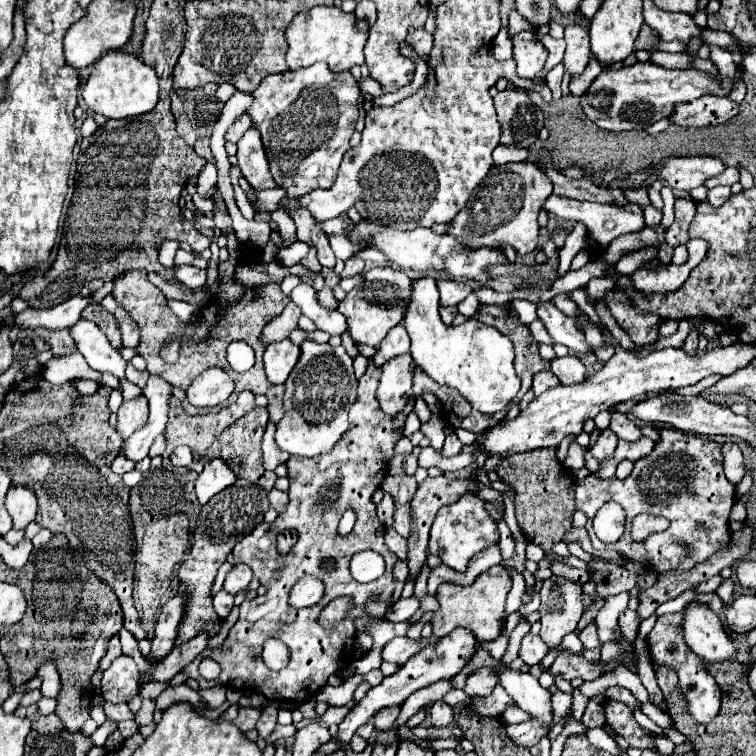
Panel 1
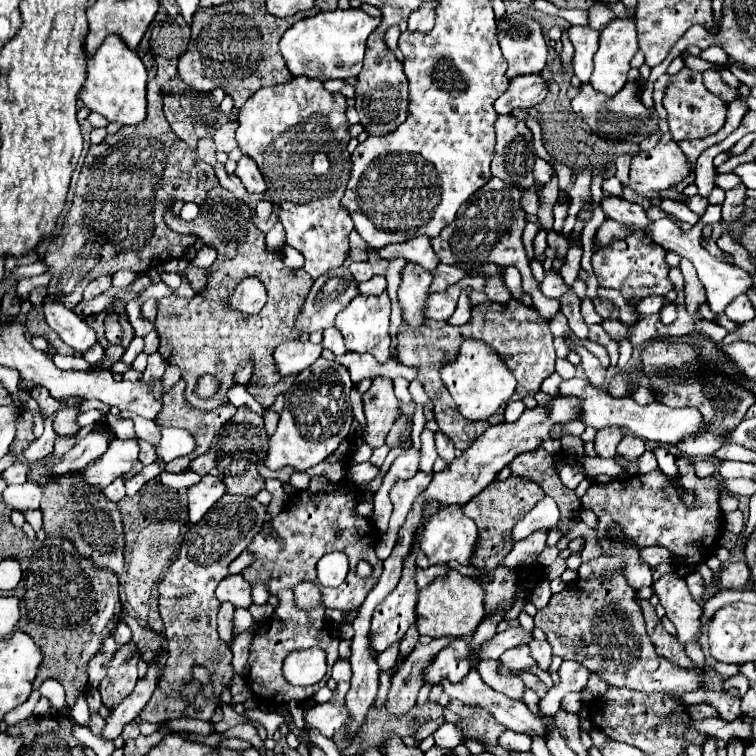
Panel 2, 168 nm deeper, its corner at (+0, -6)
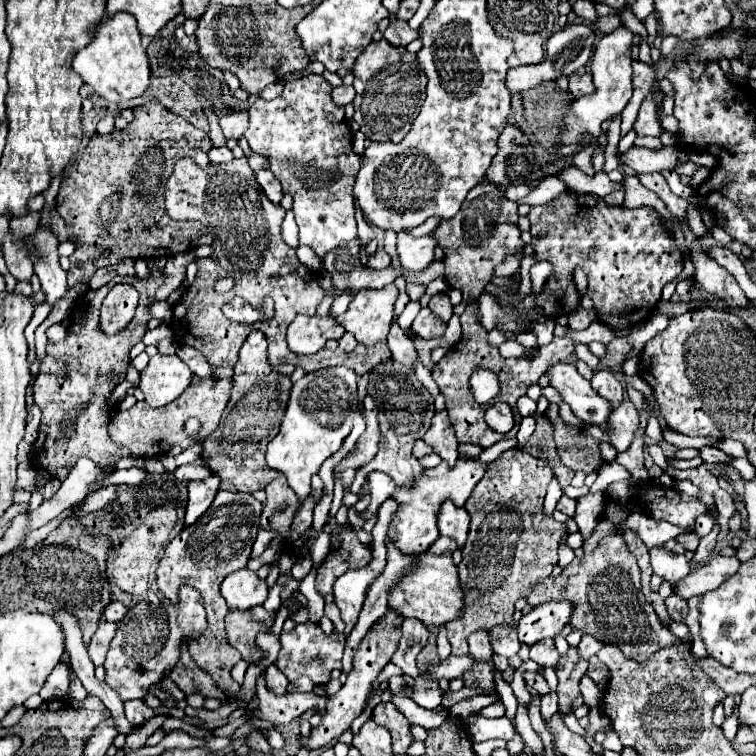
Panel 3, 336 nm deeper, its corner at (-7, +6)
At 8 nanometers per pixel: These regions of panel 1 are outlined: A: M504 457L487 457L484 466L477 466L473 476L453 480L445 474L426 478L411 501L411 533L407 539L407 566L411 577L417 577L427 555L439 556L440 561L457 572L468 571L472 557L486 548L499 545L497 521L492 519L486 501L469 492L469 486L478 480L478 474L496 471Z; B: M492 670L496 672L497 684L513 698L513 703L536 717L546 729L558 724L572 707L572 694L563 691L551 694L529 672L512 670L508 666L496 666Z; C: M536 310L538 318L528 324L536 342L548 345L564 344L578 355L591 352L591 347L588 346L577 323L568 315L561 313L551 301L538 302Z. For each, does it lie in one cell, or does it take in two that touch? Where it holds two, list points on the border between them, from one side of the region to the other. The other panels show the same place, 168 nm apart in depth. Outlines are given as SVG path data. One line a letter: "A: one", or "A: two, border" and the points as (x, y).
A: two, border (468, 492), (464, 493), (456, 501), (447, 503), (435, 514), (428, 532), (428, 553)
B: two, border (551, 694), (551, 710), (551, 725)
C: two, border (536, 319), (543, 324), (549, 337), (554, 342)

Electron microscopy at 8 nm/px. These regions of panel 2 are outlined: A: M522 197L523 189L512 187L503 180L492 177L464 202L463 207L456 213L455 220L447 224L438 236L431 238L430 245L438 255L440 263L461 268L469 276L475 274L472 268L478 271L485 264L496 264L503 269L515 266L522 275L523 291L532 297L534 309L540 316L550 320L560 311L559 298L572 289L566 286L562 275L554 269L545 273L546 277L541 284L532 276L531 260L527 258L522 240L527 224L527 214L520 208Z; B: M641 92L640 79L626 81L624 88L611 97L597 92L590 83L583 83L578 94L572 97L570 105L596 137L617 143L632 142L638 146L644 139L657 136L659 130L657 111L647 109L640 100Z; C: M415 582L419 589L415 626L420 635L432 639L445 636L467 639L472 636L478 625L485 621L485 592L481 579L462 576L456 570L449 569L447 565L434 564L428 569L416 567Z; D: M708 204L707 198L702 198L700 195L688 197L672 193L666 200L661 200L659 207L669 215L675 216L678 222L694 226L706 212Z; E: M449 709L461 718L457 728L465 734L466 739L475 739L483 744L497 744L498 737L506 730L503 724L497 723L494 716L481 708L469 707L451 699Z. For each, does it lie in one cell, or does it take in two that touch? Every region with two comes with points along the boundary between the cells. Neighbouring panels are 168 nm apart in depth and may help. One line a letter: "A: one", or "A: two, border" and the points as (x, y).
A: two, border (539, 284), (539, 289), (545, 295), (558, 299)
B: one
C: two, border (449, 569), (443, 575), (438, 575), (424, 587), (418, 588)
D: two, border (670, 196), (676, 200), (682, 200), (692, 211), (700, 216)
E: one

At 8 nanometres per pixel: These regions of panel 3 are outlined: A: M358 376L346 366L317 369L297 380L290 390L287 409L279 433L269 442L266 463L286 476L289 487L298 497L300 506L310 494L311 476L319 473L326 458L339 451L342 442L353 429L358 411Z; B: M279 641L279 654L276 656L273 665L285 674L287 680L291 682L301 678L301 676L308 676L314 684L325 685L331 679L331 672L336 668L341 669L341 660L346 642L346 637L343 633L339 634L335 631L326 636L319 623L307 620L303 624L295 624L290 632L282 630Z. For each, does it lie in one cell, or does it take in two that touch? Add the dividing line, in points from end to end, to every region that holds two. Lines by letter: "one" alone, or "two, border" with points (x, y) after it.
A: one
B: one

